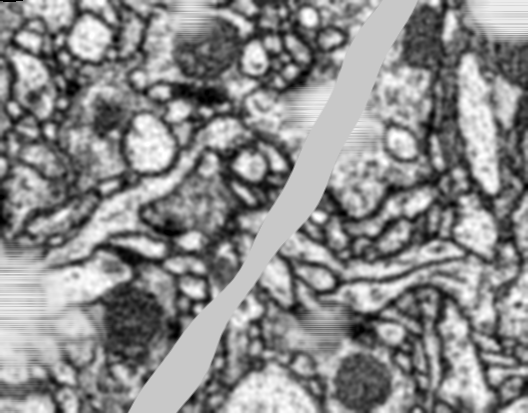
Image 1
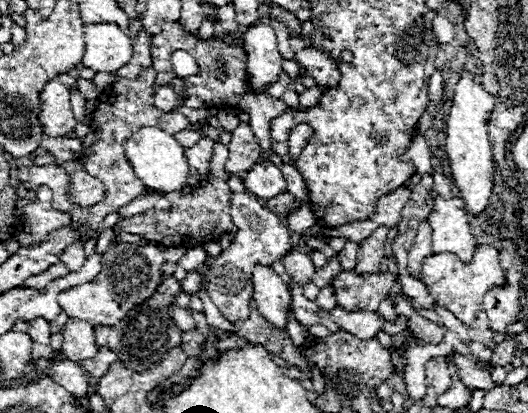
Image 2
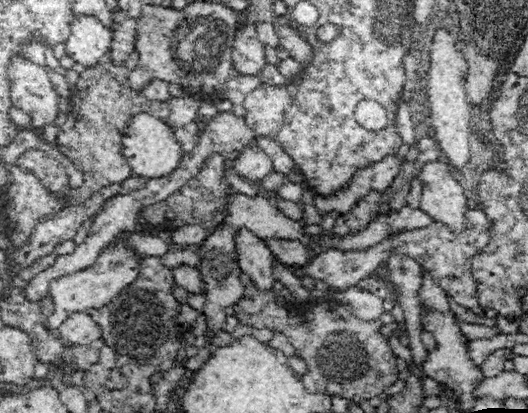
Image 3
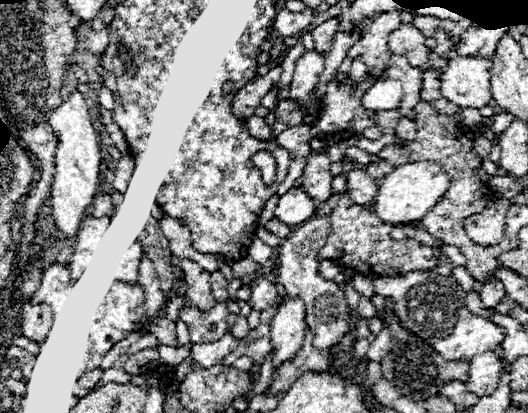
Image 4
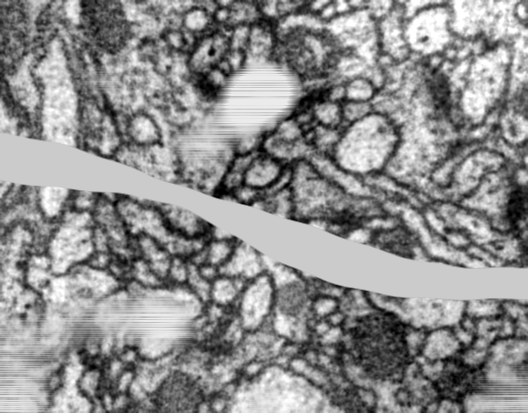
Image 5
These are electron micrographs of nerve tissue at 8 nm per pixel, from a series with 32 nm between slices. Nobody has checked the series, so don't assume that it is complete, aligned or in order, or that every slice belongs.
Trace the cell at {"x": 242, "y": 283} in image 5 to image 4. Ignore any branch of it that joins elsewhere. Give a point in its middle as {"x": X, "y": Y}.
{"x": 262, "y": 294}

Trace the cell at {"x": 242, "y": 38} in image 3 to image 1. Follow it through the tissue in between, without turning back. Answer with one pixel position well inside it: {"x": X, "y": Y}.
{"x": 254, "y": 61}

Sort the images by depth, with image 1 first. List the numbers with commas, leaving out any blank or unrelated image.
1, 3, 5, 2, 4

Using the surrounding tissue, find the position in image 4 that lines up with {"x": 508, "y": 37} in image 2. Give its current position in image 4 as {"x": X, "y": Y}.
{"x": 33, "y": 50}

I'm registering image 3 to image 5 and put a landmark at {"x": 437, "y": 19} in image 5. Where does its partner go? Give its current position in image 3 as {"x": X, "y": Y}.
{"x": 78, "y": 28}

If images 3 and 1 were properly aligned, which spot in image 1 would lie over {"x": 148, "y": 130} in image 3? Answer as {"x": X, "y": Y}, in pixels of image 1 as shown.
{"x": 144, "y": 126}

